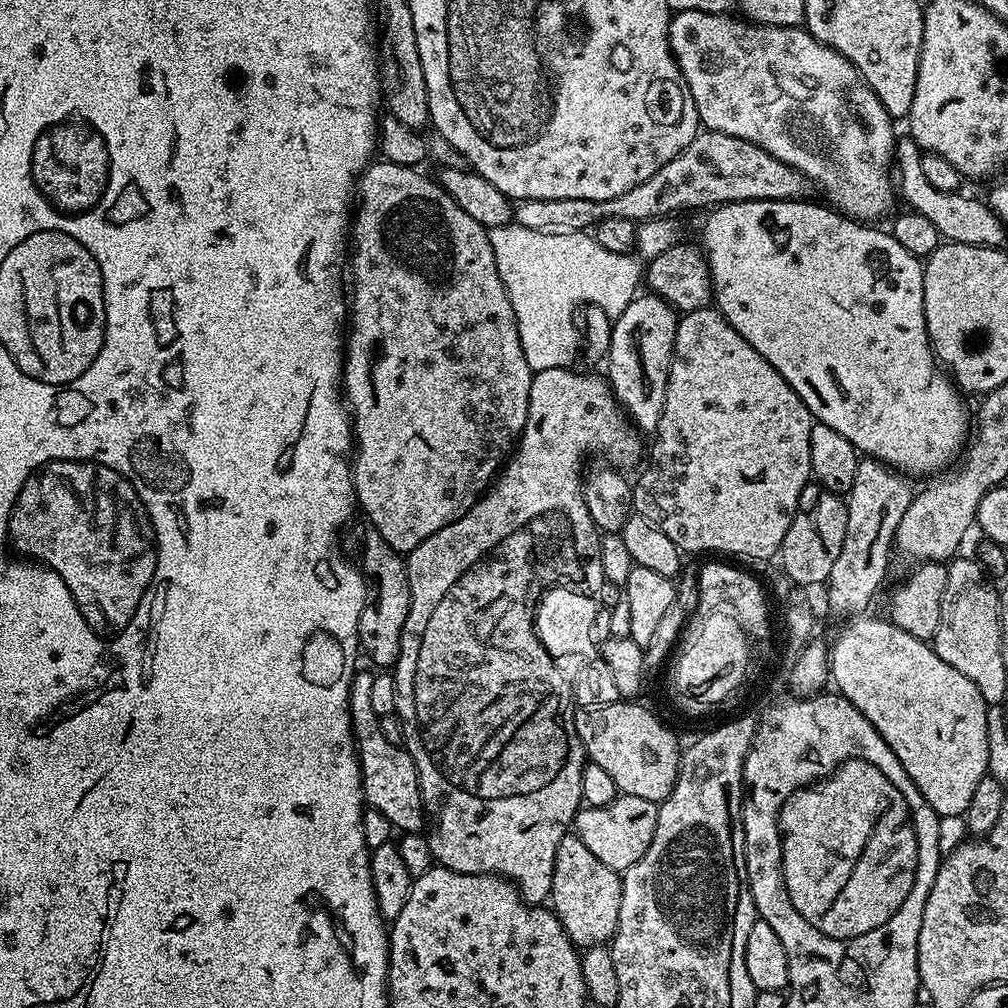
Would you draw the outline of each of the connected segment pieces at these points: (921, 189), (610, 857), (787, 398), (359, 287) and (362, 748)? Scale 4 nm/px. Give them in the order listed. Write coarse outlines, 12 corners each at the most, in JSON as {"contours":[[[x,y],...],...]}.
{"contours":[[[915,140],[896,142],[898,196],[945,241],[1003,249],[983,199],[934,190]],[[657,801],[581,807],[574,835],[622,874],[650,850]],[[712,306],[676,325],[632,507],[773,559],[810,410]],[[358,181],[352,485],[401,554],[460,520],[533,370],[488,229]],[[375,675],[350,686],[352,734],[367,807],[401,833],[425,831],[407,748],[386,740],[368,701]]]}

